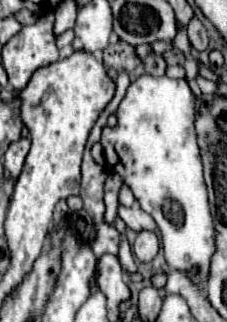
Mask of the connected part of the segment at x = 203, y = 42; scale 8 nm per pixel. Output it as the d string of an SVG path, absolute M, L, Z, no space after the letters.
M192 17L186 29L188 29L190 45L192 45L194 49L198 49L198 51L208 49L208 33L206 33L206 27L200 23L198 17Z

